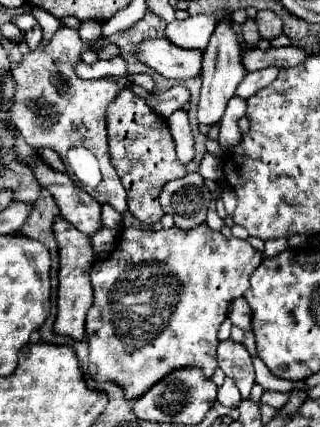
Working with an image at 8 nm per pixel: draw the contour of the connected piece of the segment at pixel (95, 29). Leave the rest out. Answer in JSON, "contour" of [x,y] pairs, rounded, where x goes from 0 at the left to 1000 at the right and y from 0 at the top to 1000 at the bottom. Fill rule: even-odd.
{"contour":[[[259,47],[241,75],[247,75],[253,94],[266,94],[266,98],[278,98],[278,103],[284,103],[284,98],[303,98],[303,94],[316,89],[316,56],[309,56],[309,52]]]}

